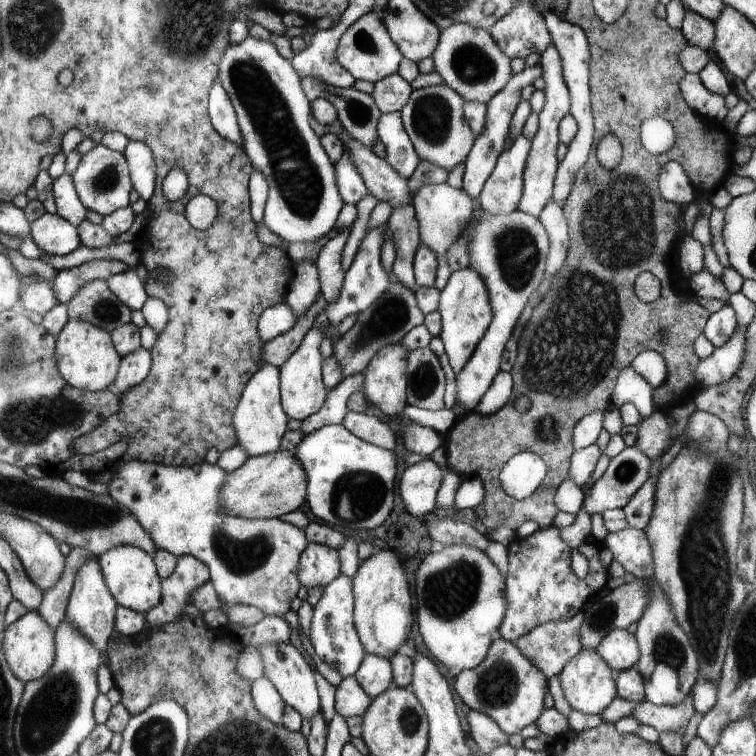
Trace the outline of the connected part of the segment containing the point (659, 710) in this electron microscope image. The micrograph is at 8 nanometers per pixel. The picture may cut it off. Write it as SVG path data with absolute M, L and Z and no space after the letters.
M689 694L677 706L655 706L655 704L641 700L627 714L627 718L635 718L639 724L651 726L659 732L675 732L677 728L681 728L681 736L683 736L683 730L685 730L689 718L693 716L693 712L695 712L695 704Z

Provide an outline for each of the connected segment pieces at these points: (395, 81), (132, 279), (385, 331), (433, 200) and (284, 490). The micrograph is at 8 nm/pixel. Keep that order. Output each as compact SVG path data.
M395 72L391 76L385 76L385 78L377 80L373 84L371 96L373 96L377 108L381 110L381 114L391 114L391 112L399 112L409 102L411 92L413 92L411 82L403 80Z
M125 270L123 274L113 274L105 280L111 288L111 292L127 304L131 310L141 310L145 300L149 298L145 292L145 282L141 282L135 276L135 270Z
M393 280L389 290L385 290L365 312L359 312L355 324L341 338L337 338L333 342L333 358L337 358L337 362L341 366L343 380L349 376L355 376L355 374L363 374L365 368L369 366L371 358L383 346L399 344L411 328L421 326L423 322L425 322L425 314L417 308L415 292Z
M445 182L445 184L421 184L413 192L413 206L415 206L417 222L419 222L421 244L429 246L429 250L433 250L437 254L437 258L439 258L439 268L435 270L435 282L433 282L433 286L437 290L443 290L445 284L447 284L447 280L449 280L449 276L451 276L451 270L449 270L447 260L445 260L443 254L455 242L457 234L461 232L461 226L473 216L473 210L475 210L477 202L473 202L463 192L457 192L455 188L447 186L447 182Z
M275 452L247 458L237 470L231 470L219 488L219 512L245 520L269 520L299 510L307 500L307 474L293 452Z

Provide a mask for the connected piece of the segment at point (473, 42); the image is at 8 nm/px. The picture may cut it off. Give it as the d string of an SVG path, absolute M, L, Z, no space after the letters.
M463 22L451 24L445 30L441 30L431 60L435 72L443 78L443 84L451 86L457 94L461 94L465 102L487 104L513 78L511 58L499 50L491 32Z

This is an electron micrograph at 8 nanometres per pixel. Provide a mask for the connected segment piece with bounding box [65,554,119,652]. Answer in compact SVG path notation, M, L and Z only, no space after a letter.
M87 554L83 558L85 558L85 562L75 572L65 616L79 632L83 632L97 646L97 650L105 652L111 636L115 636L115 614L117 614L119 602L115 602L115 596L107 588L107 580L103 578L103 568L99 566L99 560L93 558L91 554Z

